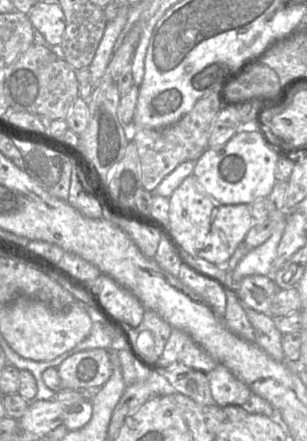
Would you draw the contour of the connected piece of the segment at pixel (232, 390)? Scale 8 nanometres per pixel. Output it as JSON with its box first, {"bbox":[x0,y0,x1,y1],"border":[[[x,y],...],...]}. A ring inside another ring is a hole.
{"bbox":[207,364,252,407],"border":[[[217,364],[211,372],[207,373],[207,377],[212,397],[219,407],[242,406],[252,395],[251,389],[221,364]]]}

